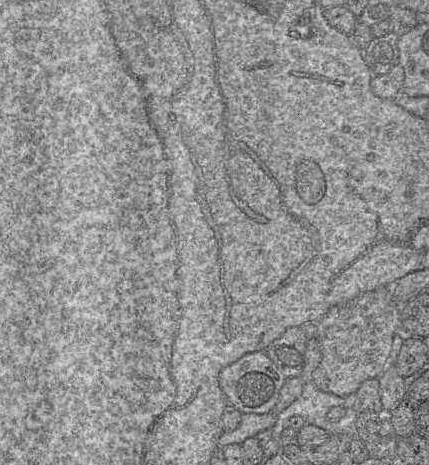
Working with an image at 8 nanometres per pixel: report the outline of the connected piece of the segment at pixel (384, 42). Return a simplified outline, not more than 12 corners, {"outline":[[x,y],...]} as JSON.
{"outline":[[398,35],[373,38],[363,50],[374,76],[398,64]]}

